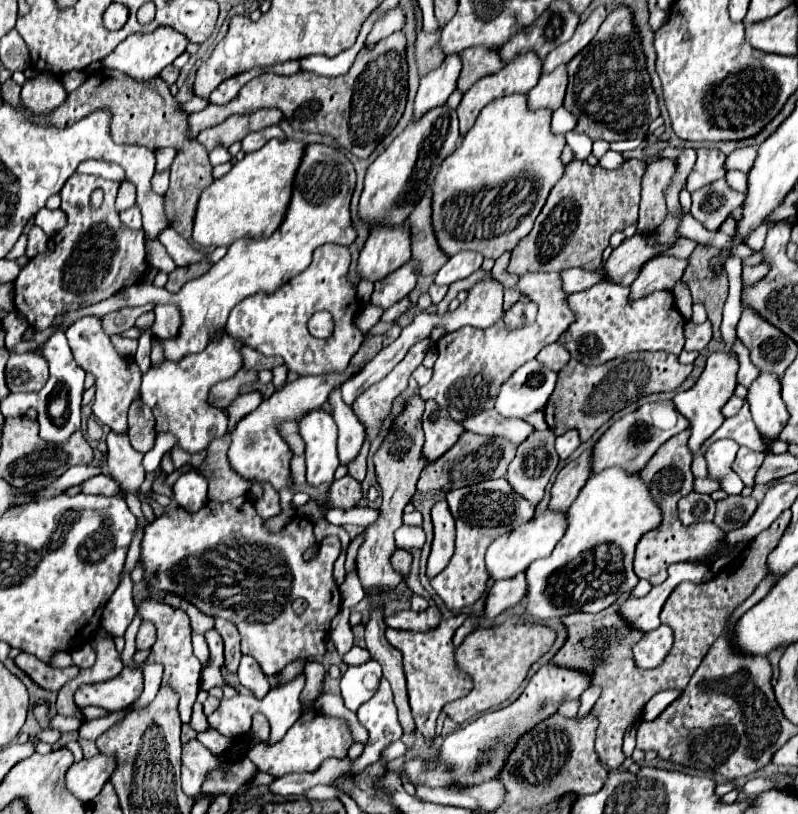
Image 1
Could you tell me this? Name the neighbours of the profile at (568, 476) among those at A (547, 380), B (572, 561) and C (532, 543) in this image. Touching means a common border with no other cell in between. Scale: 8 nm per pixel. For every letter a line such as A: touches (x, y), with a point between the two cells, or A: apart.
A: apart
B: touches (579, 493)
C: touches (557, 509)

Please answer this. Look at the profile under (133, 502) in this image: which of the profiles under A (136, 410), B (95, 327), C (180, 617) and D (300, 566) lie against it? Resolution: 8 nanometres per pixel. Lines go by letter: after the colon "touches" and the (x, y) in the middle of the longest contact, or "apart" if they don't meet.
A: touches (133, 447)
B: touches (118, 433)
C: apart
D: touches (140, 541)

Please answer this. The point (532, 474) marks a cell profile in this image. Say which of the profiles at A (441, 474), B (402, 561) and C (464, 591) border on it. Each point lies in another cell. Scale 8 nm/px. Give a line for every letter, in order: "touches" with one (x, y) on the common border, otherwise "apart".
A: touches (511, 461)
B: apart
C: touches (519, 493)

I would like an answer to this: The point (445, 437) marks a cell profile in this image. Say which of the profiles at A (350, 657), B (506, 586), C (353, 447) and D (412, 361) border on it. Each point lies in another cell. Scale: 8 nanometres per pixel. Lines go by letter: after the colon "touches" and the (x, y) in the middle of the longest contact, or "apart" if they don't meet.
A: apart
B: apart
C: apart
D: apart

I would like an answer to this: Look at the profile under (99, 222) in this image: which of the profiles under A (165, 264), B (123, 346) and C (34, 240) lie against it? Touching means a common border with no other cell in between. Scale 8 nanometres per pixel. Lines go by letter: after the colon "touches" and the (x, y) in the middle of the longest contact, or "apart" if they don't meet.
A: touches (146, 253)
B: apart
C: touches (40, 253)

